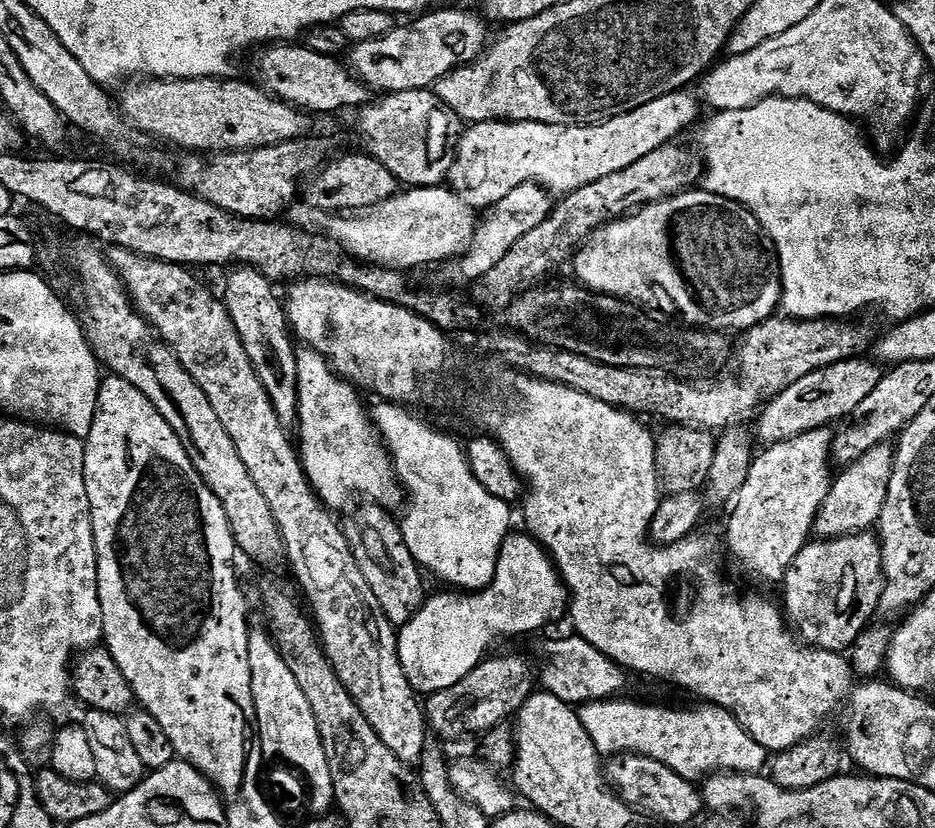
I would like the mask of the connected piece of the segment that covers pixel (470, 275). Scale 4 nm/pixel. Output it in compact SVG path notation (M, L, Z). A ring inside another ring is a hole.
M539 184L514 186L514 190L510 190L510 194L506 194L506 198L502 198L502 202L487 209L479 217L471 246L461 256L445 261L441 265L439 269L441 278L450 283L447 285L456 288L466 284L475 285L483 276L490 274L490 270L494 270L494 266L498 266L498 262L502 262L502 258L506 258L507 252L514 247L514 242L518 242L518 238L530 234L530 230L534 230L538 226L542 226L542 222L546 222L546 218L552 212L553 203L554 200L549 191Z

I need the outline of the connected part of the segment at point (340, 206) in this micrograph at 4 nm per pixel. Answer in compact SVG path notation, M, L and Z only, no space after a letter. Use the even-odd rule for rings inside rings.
M367 154L344 156L324 165L303 185L302 200L320 212L332 214L363 214L396 195L398 182L382 162ZM309 183L309 184L308 184Z

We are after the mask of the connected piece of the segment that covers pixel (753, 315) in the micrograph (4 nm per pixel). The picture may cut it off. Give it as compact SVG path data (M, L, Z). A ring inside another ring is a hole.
M700 190L648 204L593 232L574 253L575 279L596 294L614 296L633 305L645 304L656 312L677 312L685 325L696 330L747 330L772 319L781 307L782 289L773 253L762 239L760 223L734 201L707 190L696 191Z

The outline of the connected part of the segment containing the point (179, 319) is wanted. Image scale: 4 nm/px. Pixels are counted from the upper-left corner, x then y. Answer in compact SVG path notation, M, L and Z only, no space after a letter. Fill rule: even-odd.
M109 247L106 259L124 284L124 291L132 301L132 307L147 321L148 327L168 345L180 365L190 374L214 406L214 414L218 414L218 422L226 426L226 434L234 442L238 450L238 458L246 462L246 470L250 470L250 478L254 478L254 486L262 490L262 498L266 498L266 506L270 506L270 514L280 531L280 539L284 542L283 555L288 556L288 564L312 607L311 619L318 633L319 643L336 672L337 678L346 686L346 690L354 698L354 702L362 710L362 714L370 722L370 726L378 734L378 738L404 764L414 766L419 763L420 755L426 747L425 709L418 699L418 693L410 686L406 674L402 670L402 662L398 658L396 638L397 629L385 622L378 615L378 609L368 591L368 584L358 570L356 560L344 536L343 527L332 521L333 513L320 503L319 496L312 491L308 476L304 473L304 465L300 463L297 449L288 441L286 426L278 418L246 350L242 346L242 338L230 318L223 299L211 296L194 277L187 267L179 264L167 264L161 260L148 260L125 248Z

